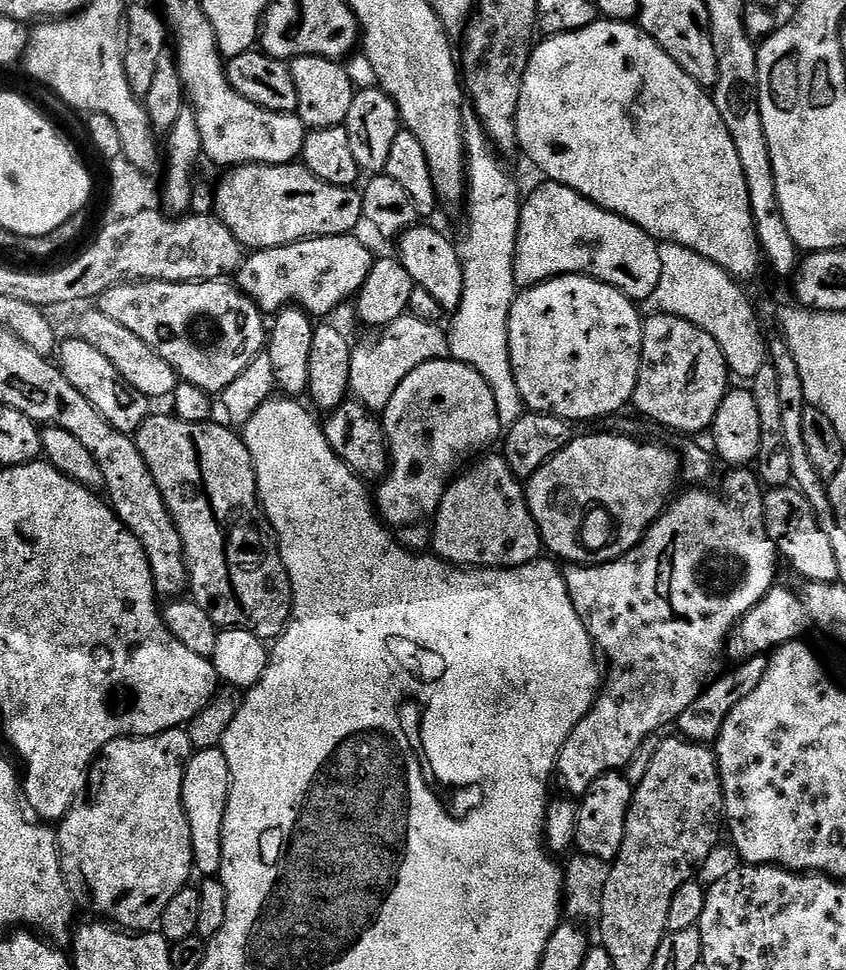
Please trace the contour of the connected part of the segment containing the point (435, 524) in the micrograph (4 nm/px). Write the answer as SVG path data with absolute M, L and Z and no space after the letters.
M503 455L487 456L477 459L449 483L430 524L430 548L457 568L521 568L541 559L540 531L528 508L521 477L510 470Z

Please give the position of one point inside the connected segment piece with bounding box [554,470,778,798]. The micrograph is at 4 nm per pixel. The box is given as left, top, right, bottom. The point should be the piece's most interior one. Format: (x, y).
(660, 614)

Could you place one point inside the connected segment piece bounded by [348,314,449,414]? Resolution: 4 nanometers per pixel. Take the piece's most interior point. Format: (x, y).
(377, 367)

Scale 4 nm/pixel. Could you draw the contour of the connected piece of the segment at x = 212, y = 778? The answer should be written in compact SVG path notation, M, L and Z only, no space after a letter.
M217 746L215 748L202 749L200 751L193 751L192 755L188 758L188 763L184 766L184 781L182 782L182 802L186 810L186 818L190 826L190 846L192 847L192 866L197 873L201 872L201 877L216 878L220 875L220 867L222 866L222 826L226 818L226 806L228 805L228 791L232 785L232 775L230 774L230 766L226 762L226 754L223 747Z

